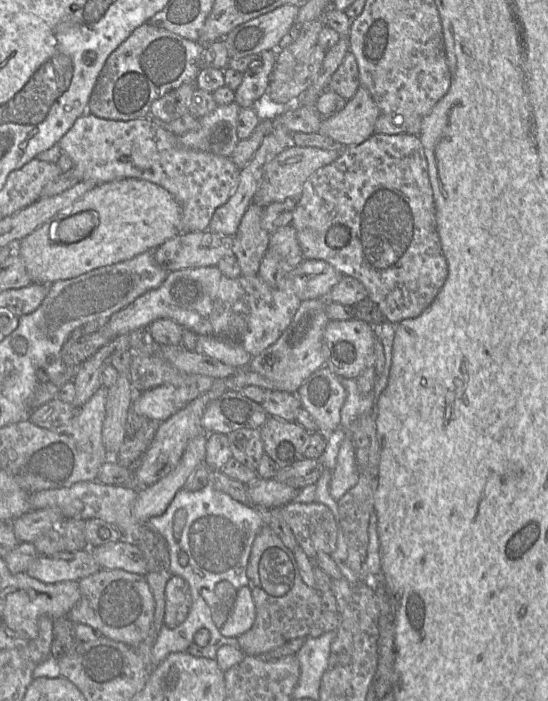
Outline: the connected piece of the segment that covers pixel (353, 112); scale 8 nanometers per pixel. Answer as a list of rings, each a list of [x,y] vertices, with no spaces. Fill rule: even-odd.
[[[360,87],[341,111],[322,119],[317,133],[343,147],[358,145],[374,134],[374,125],[380,115],[369,92]]]

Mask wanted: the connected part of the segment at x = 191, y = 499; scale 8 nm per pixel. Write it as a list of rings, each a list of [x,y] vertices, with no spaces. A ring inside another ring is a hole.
[[[210,483],[198,491],[180,489],[162,515],[148,520],[147,526],[167,542],[171,574],[187,581],[192,599],[189,613],[182,624],[173,629],[162,625],[152,650],[155,666],[175,652],[187,651],[192,656],[214,660],[222,646],[240,648],[237,638],[224,637],[215,626],[201,590],[205,588],[212,592],[221,581],[228,581],[237,591],[248,586],[246,567],[253,542],[264,524],[264,513],[217,491]],[[200,629],[207,629],[210,633],[209,643],[205,647],[197,646],[193,641]]]

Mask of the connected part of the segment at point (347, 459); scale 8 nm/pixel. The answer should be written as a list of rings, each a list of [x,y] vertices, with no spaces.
[[[346,429],[329,486],[331,497],[338,502],[348,490],[357,484],[358,478],[352,434]]]

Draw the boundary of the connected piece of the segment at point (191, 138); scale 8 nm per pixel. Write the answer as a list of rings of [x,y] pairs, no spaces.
[[[233,101],[227,105],[218,105],[213,111],[198,119],[199,125],[195,130],[178,136],[179,143],[190,150],[211,153],[218,156],[231,157],[240,141],[237,135],[238,114],[242,108]]]

